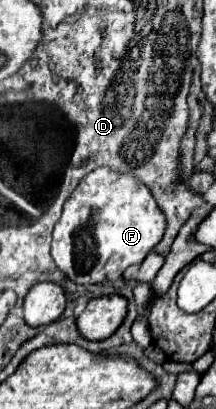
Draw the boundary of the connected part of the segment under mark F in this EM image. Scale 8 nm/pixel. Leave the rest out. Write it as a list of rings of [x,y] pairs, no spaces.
[[[97,167],[81,179],[73,195],[65,201],[53,231],[51,257],[73,283],[117,281],[129,265],[141,263],[161,241],[165,225],[165,215],[139,179]]]

